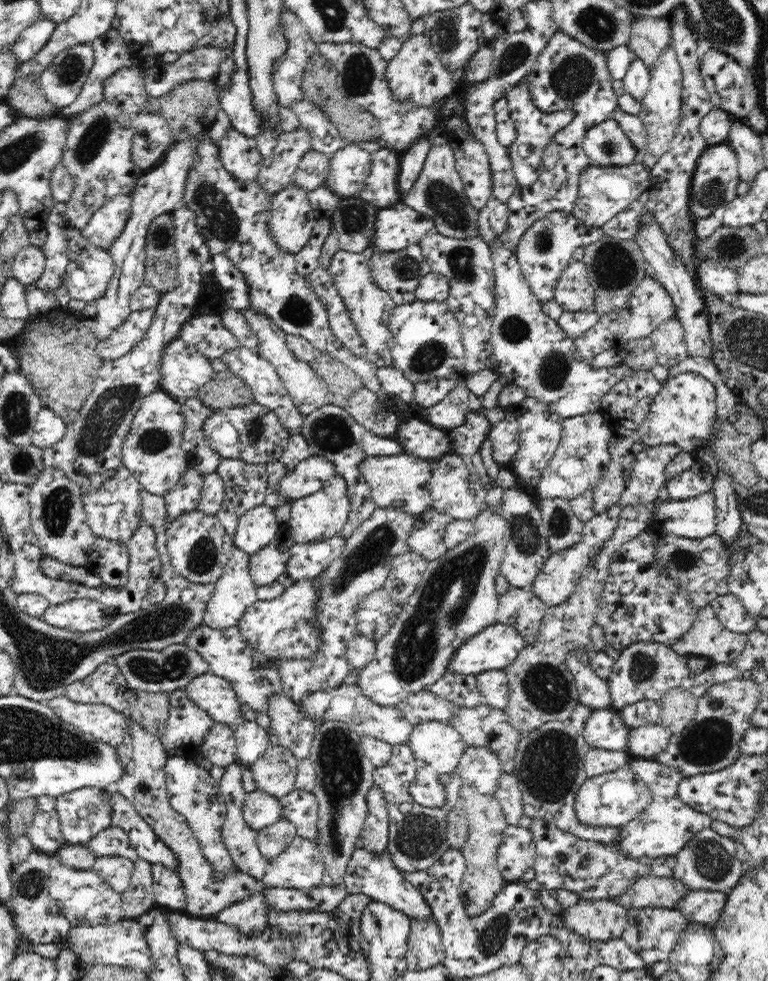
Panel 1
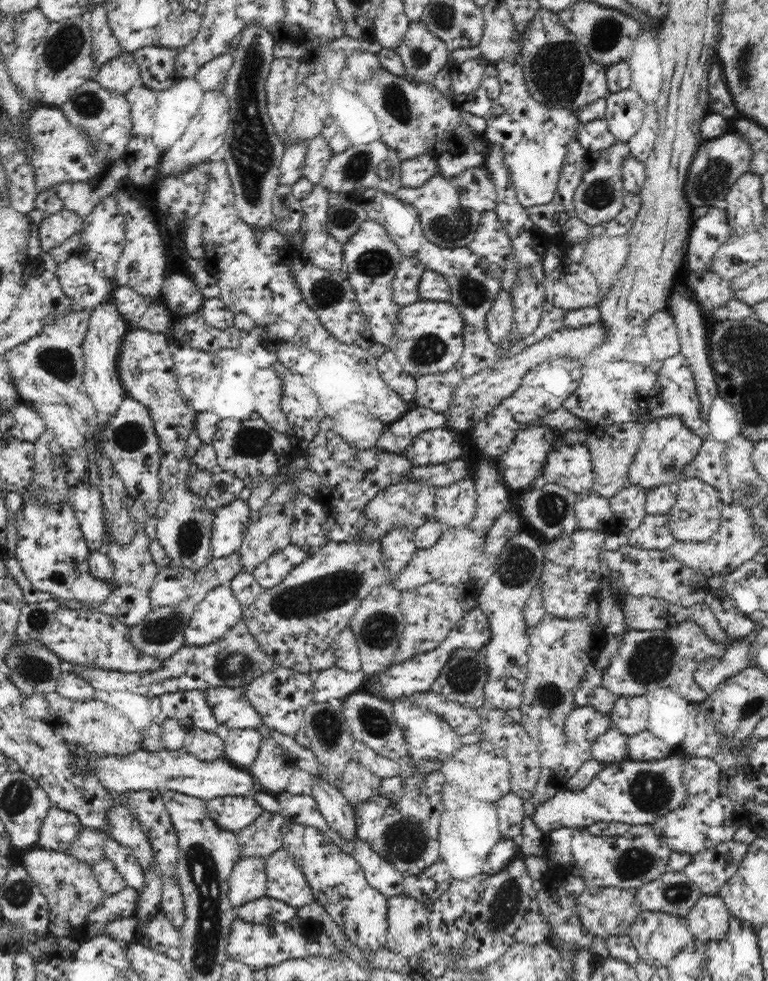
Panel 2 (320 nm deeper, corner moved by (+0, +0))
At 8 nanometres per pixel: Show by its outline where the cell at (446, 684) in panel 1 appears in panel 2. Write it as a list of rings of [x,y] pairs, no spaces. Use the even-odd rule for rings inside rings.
[[[472,649],[457,652],[448,656],[448,662],[440,668],[429,691],[455,700],[474,712],[475,707],[485,704],[487,668],[484,654]]]

